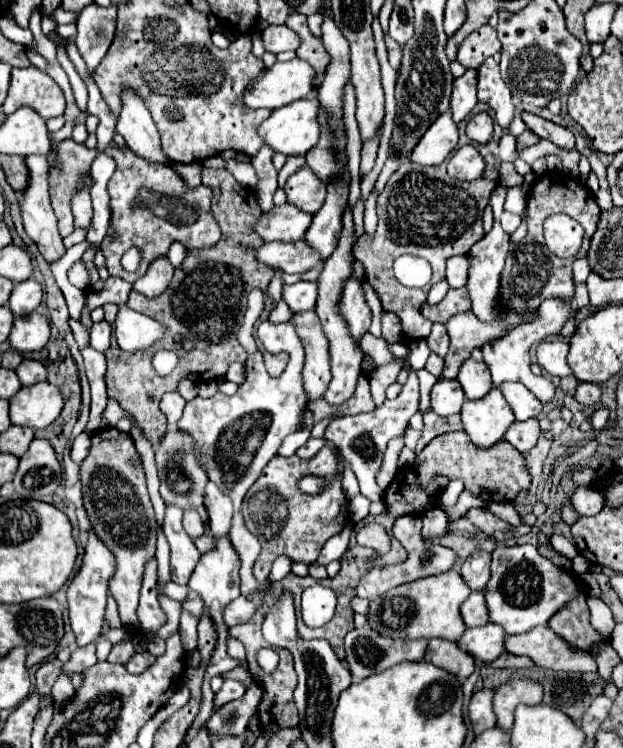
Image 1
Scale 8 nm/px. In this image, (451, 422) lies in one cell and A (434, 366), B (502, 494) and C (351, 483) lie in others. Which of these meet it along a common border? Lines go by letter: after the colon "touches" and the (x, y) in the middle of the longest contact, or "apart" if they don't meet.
A: apart
B: touches (438, 435)
C: apart

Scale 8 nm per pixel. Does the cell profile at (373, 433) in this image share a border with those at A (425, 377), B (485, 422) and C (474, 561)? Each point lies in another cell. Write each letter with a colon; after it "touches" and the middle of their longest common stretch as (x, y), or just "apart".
A: touches (418, 390)
B: apart
C: apart

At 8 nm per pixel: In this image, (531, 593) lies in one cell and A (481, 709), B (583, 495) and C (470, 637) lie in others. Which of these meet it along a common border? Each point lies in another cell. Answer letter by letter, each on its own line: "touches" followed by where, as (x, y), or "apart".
A: apart
B: apart
C: touches (499, 625)

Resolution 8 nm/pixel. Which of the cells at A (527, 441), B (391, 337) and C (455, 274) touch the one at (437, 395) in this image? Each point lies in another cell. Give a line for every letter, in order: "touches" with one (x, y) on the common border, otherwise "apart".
A: apart
B: apart
C: apart

